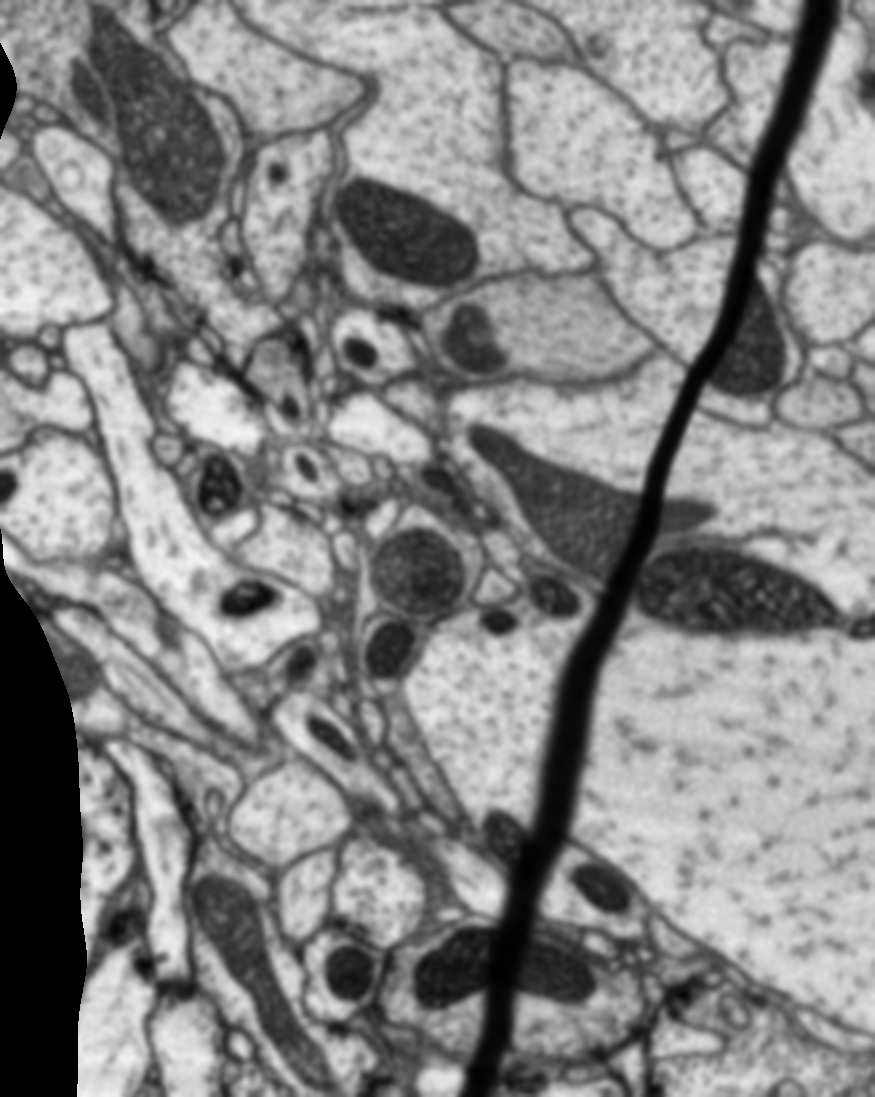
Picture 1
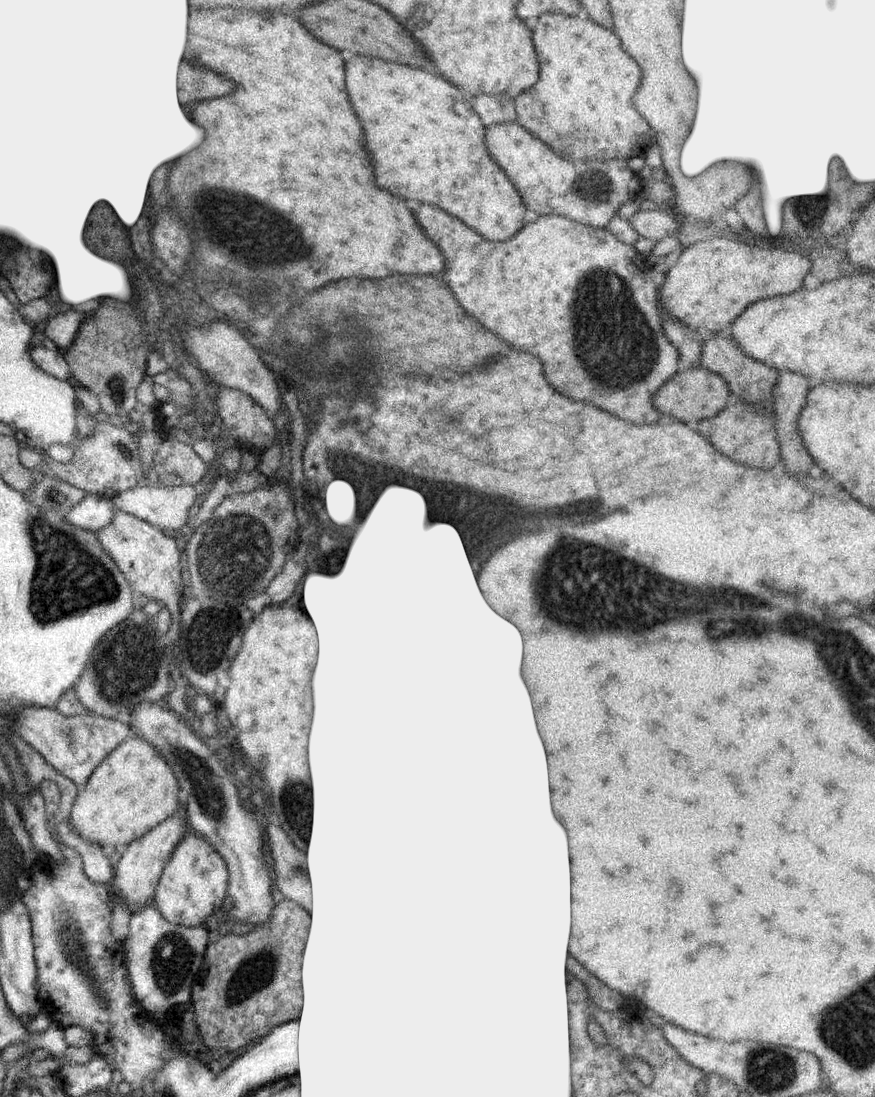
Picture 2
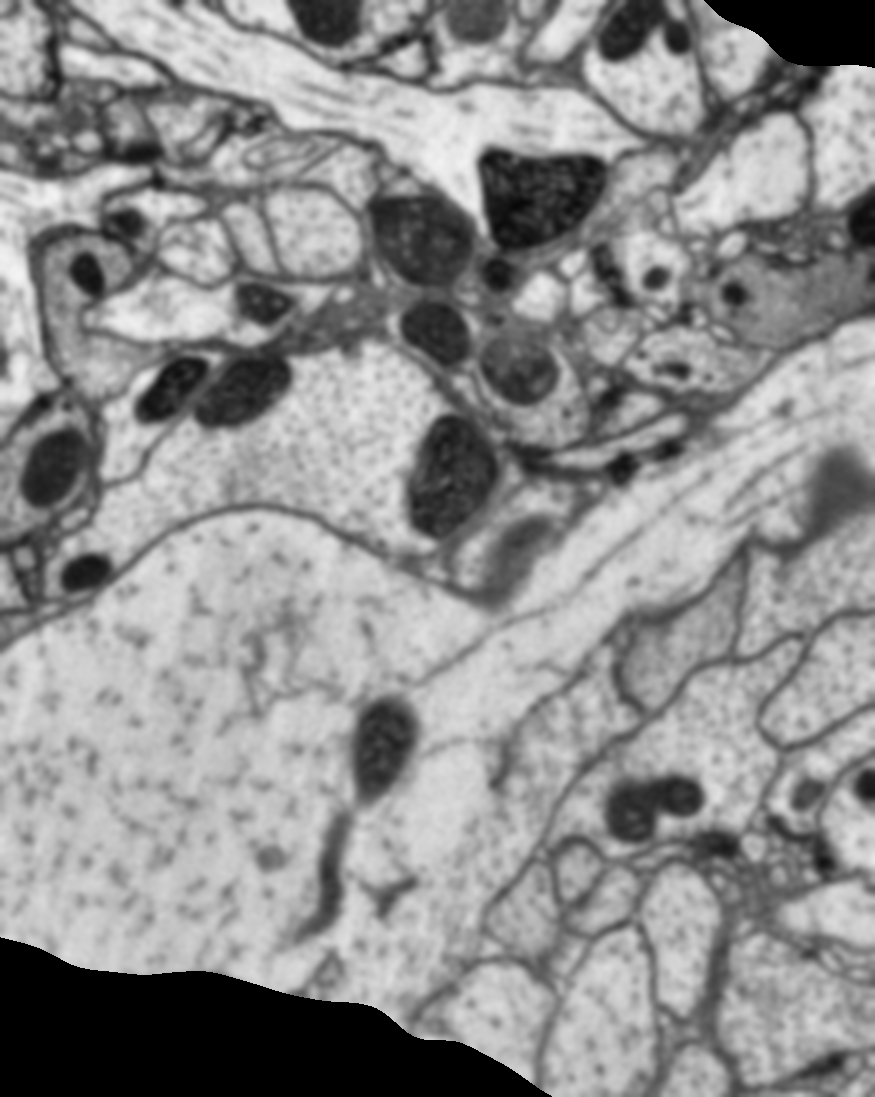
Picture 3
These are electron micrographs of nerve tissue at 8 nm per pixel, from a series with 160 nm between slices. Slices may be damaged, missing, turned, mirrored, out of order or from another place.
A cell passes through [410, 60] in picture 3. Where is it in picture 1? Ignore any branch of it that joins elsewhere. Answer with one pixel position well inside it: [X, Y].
[166, 839]

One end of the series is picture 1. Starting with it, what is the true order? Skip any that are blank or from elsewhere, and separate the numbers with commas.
1, 2, 3

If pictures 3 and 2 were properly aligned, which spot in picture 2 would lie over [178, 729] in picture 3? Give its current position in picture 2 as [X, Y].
[658, 802]

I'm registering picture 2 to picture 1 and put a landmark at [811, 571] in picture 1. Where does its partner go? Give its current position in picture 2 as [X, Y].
[659, 570]

